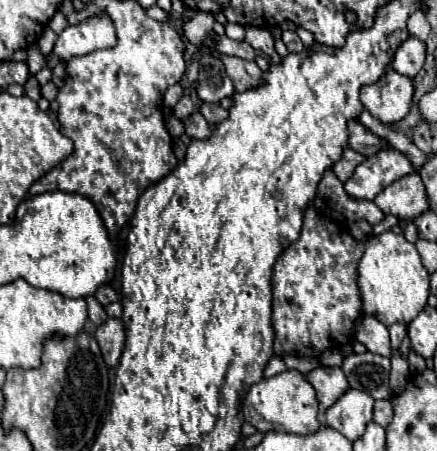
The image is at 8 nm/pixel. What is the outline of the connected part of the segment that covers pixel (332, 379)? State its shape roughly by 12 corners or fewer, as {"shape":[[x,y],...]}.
{"shape":[[317,367],[305,375],[319,401],[319,421],[349,389],[339,367]]}

